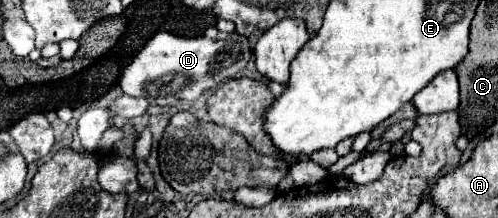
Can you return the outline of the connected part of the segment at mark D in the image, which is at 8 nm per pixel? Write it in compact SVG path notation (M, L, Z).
M156 33L130 61L130 65L124 69L122 79L120 79L120 87L126 95L132 97L146 97L150 101L150 105L176 105L176 99L186 99L186 101L196 101L202 93L218 89L224 81L236 77L246 63L250 61L252 49L248 43L248 37L240 35L240 33L230 33L226 39L208 39L208 37L196 37L196 39L188 39L188 37L176 37L172 33Z

